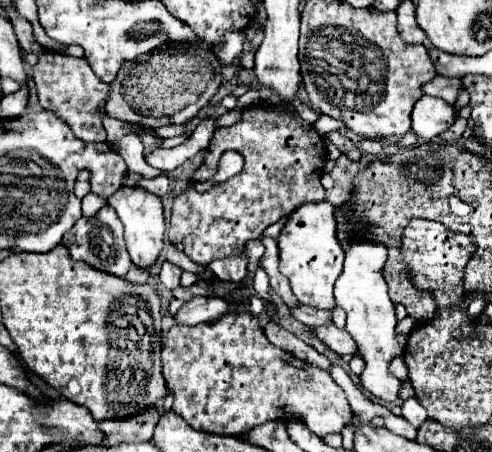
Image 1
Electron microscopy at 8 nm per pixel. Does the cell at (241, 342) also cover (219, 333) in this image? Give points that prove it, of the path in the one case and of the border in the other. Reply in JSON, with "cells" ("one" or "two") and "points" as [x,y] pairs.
{"cells":"one","points":[[230,335]]}

